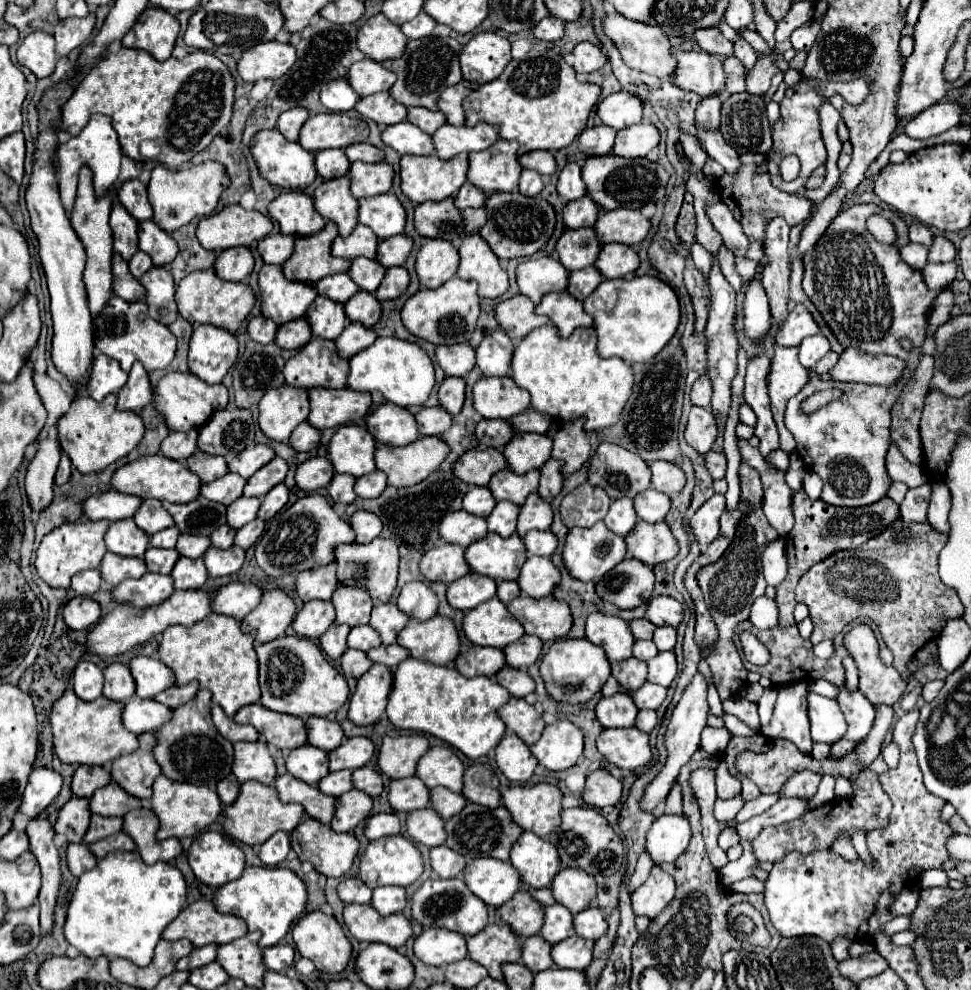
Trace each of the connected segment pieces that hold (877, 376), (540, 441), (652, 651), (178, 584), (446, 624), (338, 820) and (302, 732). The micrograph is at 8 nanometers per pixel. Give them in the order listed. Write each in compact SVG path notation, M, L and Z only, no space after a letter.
M848 347L832 369L832 377L834 381L876 383L890 387L902 377L906 365L906 361L892 355L868 355L858 347Z
M516 433L512 441L504 447L508 465L518 475L530 469L540 469L552 453L552 439L540 433Z
M636 641L634 643L634 657L640 661L648 661L658 653L658 649L654 647L652 641Z
M180 557L172 569L172 579L176 589L200 589L208 579L208 571L206 565L202 563L202 557L200 559Z
M434 615L428 621L410 619L400 631L398 643L406 647L412 657L434 665L452 665L462 647L454 621L442 615Z
M352 789L352 791L338 797L336 813L334 813L334 819L330 825L338 833L354 831L354 827L370 815L370 809L372 809L370 795L366 795L358 789Z
M260 703L242 707L234 715L234 721L256 727L266 743L272 743L278 749L296 749L308 743L304 719L294 715L278 715L276 711L270 711Z

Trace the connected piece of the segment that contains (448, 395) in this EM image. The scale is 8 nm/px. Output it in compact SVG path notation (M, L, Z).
M446 377L444 383L438 389L438 399L440 405L450 413L456 415L462 411L464 405L464 395L466 395L466 381L462 377Z

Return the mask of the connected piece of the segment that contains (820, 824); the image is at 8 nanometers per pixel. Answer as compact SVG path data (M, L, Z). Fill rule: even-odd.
M862 769L856 775L856 779L852 781L852 795L850 797L834 799L834 801L830 801L830 803L826 803L822 807L816 807L816 809L808 811L802 819L762 829L758 839L754 839L754 843L752 843L752 851L754 851L754 857L760 863L764 863L764 861L776 863L788 851L812 853L812 851L820 851L820 849L830 849L832 841L836 839L836 835L842 829L852 833L854 829L868 831L868 829L884 827L888 823L890 809L892 809L892 803L890 803L888 795L882 791L882 787L878 783L878 775L874 771L870 771L870 769Z

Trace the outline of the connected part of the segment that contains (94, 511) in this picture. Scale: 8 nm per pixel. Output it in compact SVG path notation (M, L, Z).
M110 489L106 493L98 493L92 495L90 499L84 501L84 515L88 519L110 519L110 521L120 521L120 519L128 519L134 515L134 511L138 511L138 507L142 505L142 499Z

